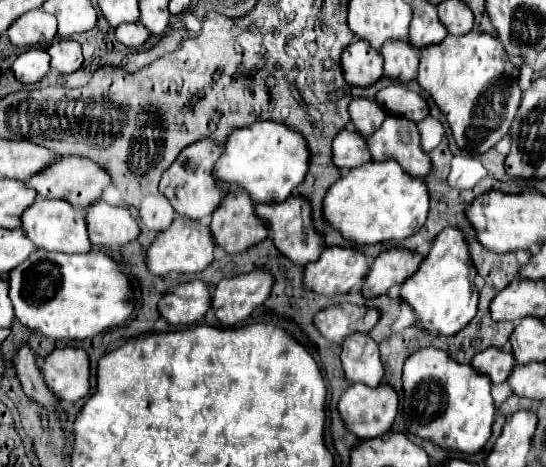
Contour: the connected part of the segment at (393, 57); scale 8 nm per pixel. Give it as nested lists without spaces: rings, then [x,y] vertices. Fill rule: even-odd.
[[[386,41],[380,53],[384,57],[384,77],[396,81],[412,81],[418,75],[418,51],[410,41]]]

